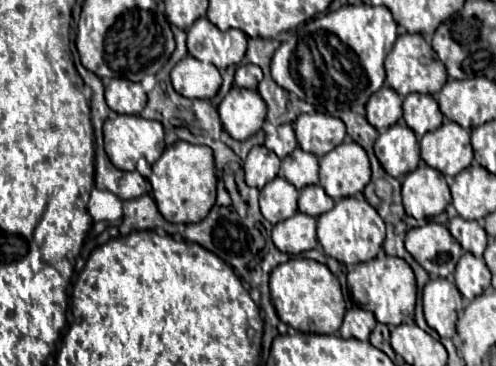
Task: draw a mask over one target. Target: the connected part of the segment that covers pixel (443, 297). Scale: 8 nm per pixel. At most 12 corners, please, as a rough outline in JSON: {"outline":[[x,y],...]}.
{"outline":[[448,279],[422,291],[426,323],[440,337],[456,335],[462,295]]}

